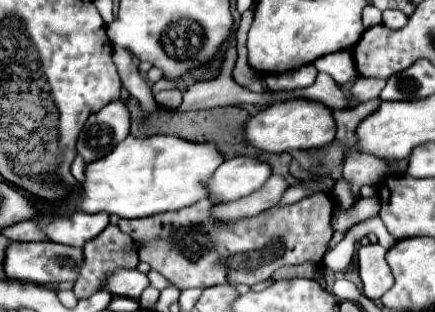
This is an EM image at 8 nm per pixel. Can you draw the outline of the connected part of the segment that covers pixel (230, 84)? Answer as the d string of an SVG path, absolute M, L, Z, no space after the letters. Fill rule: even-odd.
M230 40L229 45L224 53L222 73L214 81L202 81L192 85L190 89L184 91L182 103L178 109L172 113L180 111L200 111L202 107L218 107L218 105L228 105L228 103L250 103L252 91L240 87L232 79L232 70L237 59L237 41Z

